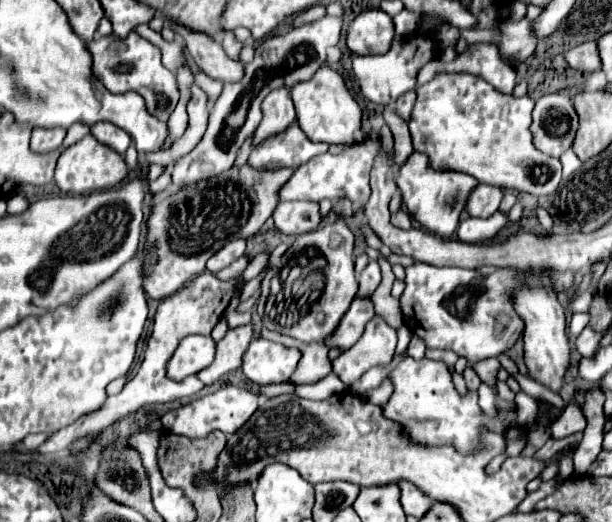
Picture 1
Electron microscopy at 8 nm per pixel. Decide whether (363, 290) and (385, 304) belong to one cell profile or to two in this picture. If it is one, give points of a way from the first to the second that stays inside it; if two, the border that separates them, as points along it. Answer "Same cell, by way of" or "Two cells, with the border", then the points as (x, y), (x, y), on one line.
Two cells, with the border (371, 299), (373, 293), (379, 288), (381, 282), (381, 268), (377, 260)

